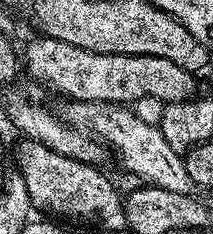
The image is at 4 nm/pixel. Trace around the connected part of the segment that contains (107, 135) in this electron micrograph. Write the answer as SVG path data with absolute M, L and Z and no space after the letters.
M81 104L78 111L74 114L69 110L64 112L63 116L66 123L74 127L82 127L91 133L98 141L101 141L110 153L117 155L117 160L130 172L133 176L138 176L138 181L145 184L153 184L157 188L163 190L175 190L176 192L184 192L186 194L194 191L191 178L187 178L187 170L182 153L171 150L171 146L167 146L167 138L163 138L161 129L158 126L147 126L147 122L135 118L135 114L128 108L119 104Z

